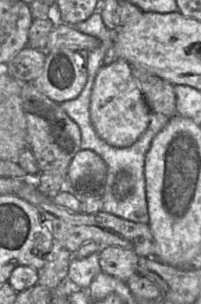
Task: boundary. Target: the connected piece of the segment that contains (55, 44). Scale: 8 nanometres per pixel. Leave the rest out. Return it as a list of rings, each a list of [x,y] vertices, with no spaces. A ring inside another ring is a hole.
[[[58,22],[47,38],[46,52],[67,48],[78,51],[86,60],[87,53],[97,48],[100,40],[94,36],[78,31],[74,26]]]

